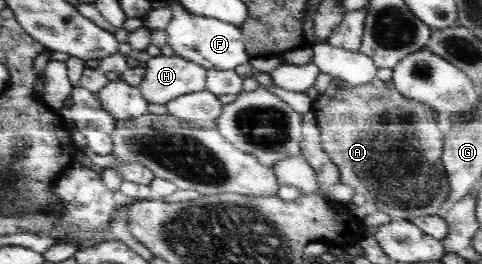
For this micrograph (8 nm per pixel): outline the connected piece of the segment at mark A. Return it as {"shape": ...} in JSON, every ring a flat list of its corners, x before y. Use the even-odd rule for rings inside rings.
{"shape":[[376,77,372,82,368,82,368,84,354,86,340,78,333,78,331,84,327,87,324,93,317,96,312,102,311,110,312,113,316,115,316,122,318,123,321,135,322,148,328,153,328,158,332,160,332,163,336,165,336,168,340,169,340,182,342,184,351,186,356,193,361,194,369,203,374,204,374,202,378,200,378,204,386,206,386,214,390,216,391,220,398,220,401,218,410,220,410,218,420,216,443,214,445,209,443,205,448,198,448,192,450,192,448,175,446,175,446,169,444,169,444,165,442,165,445,134,443,134,438,128,436,111,432,110,428,104,420,104,420,101,404,97,402,93,396,90,392,80,390,80,390,82,382,82,382,80,379,80]]}

